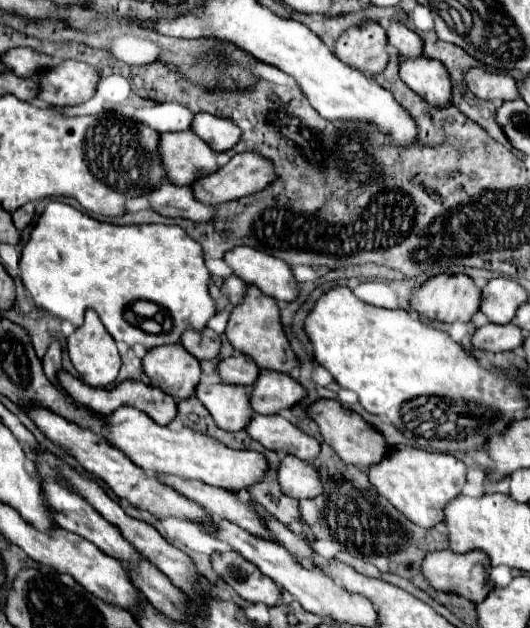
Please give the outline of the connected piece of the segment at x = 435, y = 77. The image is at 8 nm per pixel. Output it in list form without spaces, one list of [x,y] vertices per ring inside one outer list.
[[[426,57],[400,59],[400,79],[430,103],[440,107],[448,103],[452,83],[446,67],[440,61]]]

